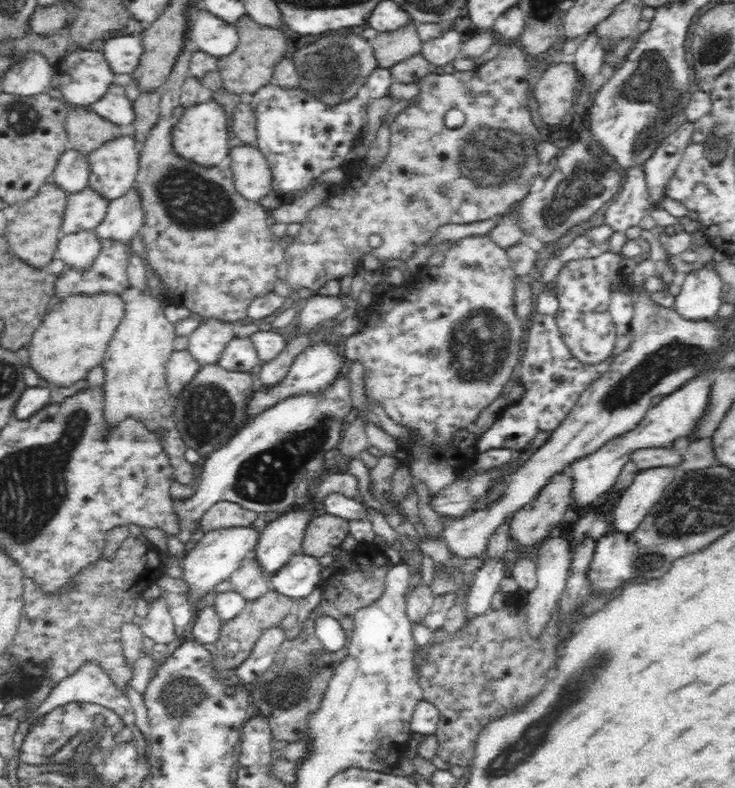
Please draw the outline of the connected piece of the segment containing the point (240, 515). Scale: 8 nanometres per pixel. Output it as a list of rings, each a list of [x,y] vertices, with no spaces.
[[[229,500],[214,502],[199,521],[200,532],[226,528],[226,526],[250,526],[258,521],[258,512],[248,510]]]

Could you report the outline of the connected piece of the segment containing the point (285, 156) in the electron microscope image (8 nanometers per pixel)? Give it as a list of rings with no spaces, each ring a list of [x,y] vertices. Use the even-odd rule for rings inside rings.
[[[268,85],[254,94],[251,106],[257,118],[257,137],[254,143],[269,162],[273,189],[279,191],[282,196],[288,194],[296,198],[304,197],[310,190],[311,183],[324,172],[331,168],[340,168],[348,152],[362,139],[365,115],[370,105],[355,97],[348,102],[329,106],[308,97],[300,88],[282,90],[278,86]]]

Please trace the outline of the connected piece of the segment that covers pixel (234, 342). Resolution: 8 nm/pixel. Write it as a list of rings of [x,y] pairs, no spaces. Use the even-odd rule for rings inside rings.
[[[235,336],[227,342],[218,364],[232,372],[249,372],[256,371],[261,361],[250,337]]]

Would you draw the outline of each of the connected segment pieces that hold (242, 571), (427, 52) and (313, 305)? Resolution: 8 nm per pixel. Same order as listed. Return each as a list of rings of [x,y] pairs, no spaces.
[[[250,555],[242,566],[230,576],[230,590],[244,597],[246,602],[262,597],[270,590],[269,580],[259,570],[255,557]]]
[[[463,27],[458,29],[448,29],[438,38],[433,38],[422,42],[420,55],[434,66],[446,66],[450,62],[457,63],[461,55]]]
[[[314,295],[307,299],[298,314],[298,324],[304,330],[314,330],[324,320],[334,319],[345,307],[340,295]]]

